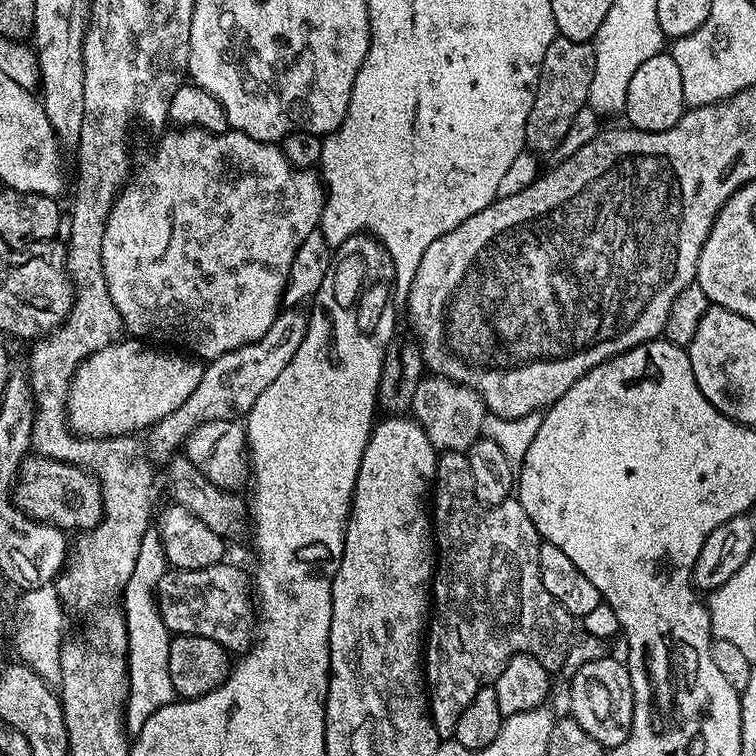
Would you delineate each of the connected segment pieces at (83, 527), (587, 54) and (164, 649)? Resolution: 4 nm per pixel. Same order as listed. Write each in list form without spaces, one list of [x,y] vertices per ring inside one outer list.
[[[25,456],[20,463],[20,473],[16,475],[12,500],[30,518],[41,520],[44,524],[53,524],[61,530],[73,528],[76,534],[98,526],[104,517],[100,483],[86,469],[54,456]]]
[[[557,35],[542,58],[538,74],[538,86],[534,94],[534,106],[530,106],[530,118],[526,118],[525,145],[536,152],[556,150],[567,131],[570,130],[575,115],[585,108],[590,94],[590,78],[594,78],[596,49],[591,43],[574,42],[570,38]]]
[[[156,534],[145,536],[140,546],[138,560],[129,581],[124,584],[122,611],[128,627],[128,697],[126,703],[126,728],[135,734],[146,726],[146,718],[154,714],[163,704],[171,704],[174,699],[170,672],[168,670],[168,647],[172,636],[162,622],[156,609],[154,589],[170,565],[164,555],[160,537]]]

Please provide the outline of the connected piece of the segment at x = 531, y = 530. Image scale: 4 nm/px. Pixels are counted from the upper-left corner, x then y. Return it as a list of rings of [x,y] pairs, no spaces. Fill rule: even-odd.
[[[440,452],[437,455],[434,500],[435,496],[436,509],[434,507],[431,509],[430,516],[434,521],[434,544],[438,549],[438,563],[434,568],[434,579],[430,593],[431,599],[434,601],[434,611],[431,613],[430,627],[426,632],[426,651],[422,656],[422,667],[426,673],[426,688],[430,693],[432,721],[440,737],[448,738],[455,733],[458,718],[462,714],[462,710],[466,710],[466,706],[474,698],[474,694],[478,694],[480,688],[489,687],[498,678],[498,674],[502,674],[502,670],[508,665],[510,657],[525,652],[534,658],[538,658],[538,662],[542,662],[542,666],[550,674],[555,673],[555,668],[563,669],[564,656],[574,640],[574,633],[572,634],[574,617],[555,598],[551,597],[549,591],[543,586],[539,568],[539,550],[542,541],[534,522],[530,522],[530,514],[526,514],[526,510],[522,510],[519,499],[509,498],[501,504],[491,506],[478,502],[478,498],[474,494],[474,478],[470,478],[470,462],[467,455],[462,452]]]

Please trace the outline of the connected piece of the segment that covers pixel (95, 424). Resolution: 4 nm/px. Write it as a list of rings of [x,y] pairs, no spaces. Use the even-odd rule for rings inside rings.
[[[121,338],[115,344],[90,354],[87,360],[82,360],[76,367],[68,387],[68,427],[85,436],[143,433],[151,429],[152,425],[159,424],[162,418],[174,414],[174,410],[178,410],[178,406],[182,406],[182,402],[194,394],[198,382],[202,382],[204,369],[205,365],[199,359],[183,351],[165,350],[139,338]]]

